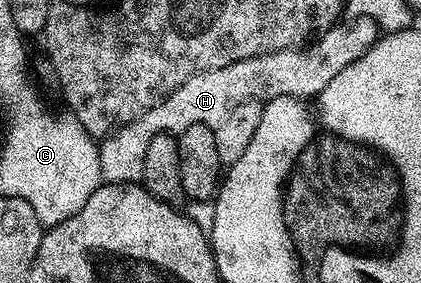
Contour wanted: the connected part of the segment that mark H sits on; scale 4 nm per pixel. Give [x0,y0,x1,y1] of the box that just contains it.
[98,16,380,183]

